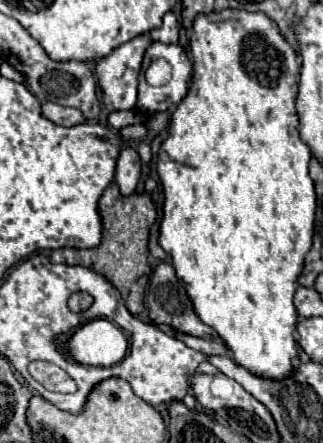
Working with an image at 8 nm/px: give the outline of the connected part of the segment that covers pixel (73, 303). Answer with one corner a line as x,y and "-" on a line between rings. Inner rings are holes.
75,293
75,295
71,295
71,299
69,299
69,309
71,309
73,313
83,313
83,311
87,311
87,309
91,307
91,303
93,303
93,299
91,299
89,295

